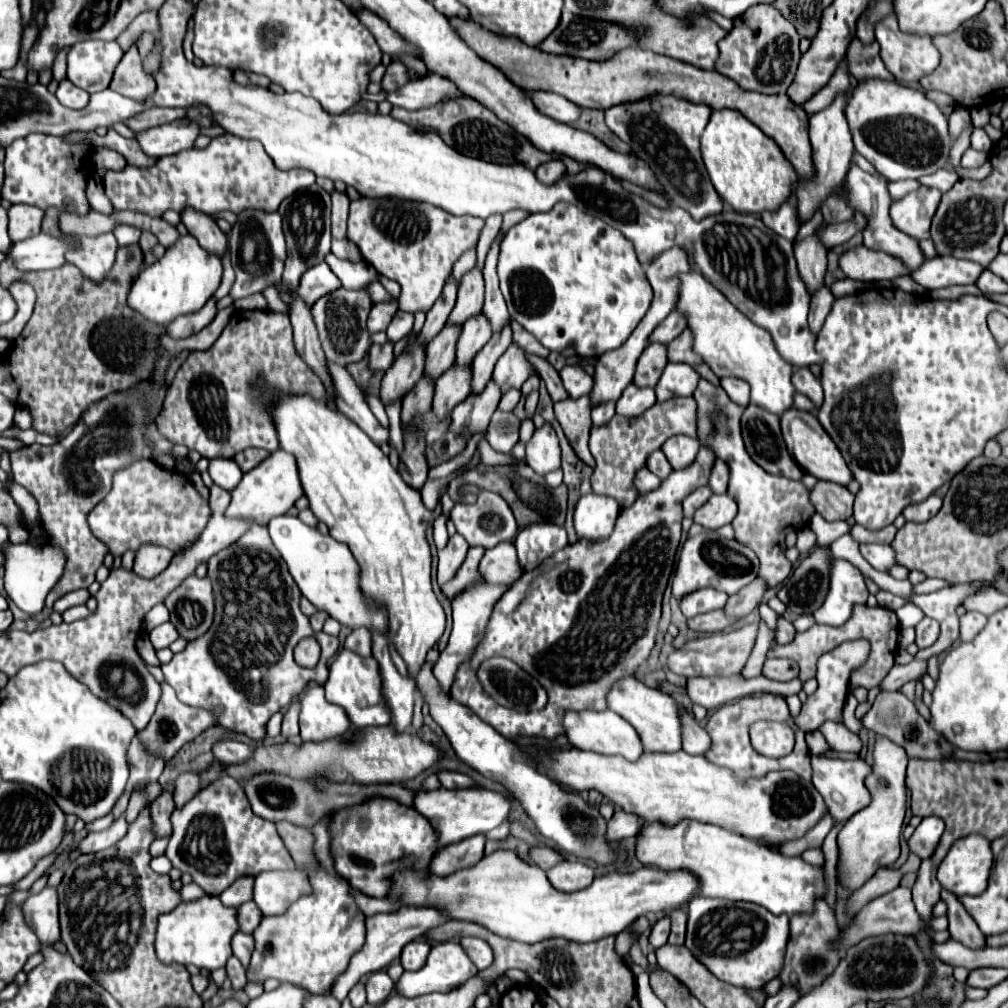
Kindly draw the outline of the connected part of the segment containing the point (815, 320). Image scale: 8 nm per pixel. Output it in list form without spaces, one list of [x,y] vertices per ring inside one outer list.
[[[822,286],[822,288],[818,288],[818,290],[812,294],[810,316],[808,316],[808,324],[810,324],[812,332],[818,332],[818,330],[822,328],[824,318],[830,314],[832,302],[834,302],[834,294],[830,292],[828,286]]]

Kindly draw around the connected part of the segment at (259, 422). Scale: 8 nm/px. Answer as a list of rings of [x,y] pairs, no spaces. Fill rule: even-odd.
[[[236,310],[230,318],[230,324],[224,328],[220,338],[206,352],[192,352],[188,360],[180,366],[174,382],[166,390],[164,408],[156,418],[158,430],[174,444],[186,444],[190,450],[198,450],[204,458],[234,458],[238,452],[246,448],[264,448],[268,452],[278,450],[278,438],[274,424],[260,402],[248,398],[246,384],[252,376],[264,372],[272,388],[278,392],[296,392],[296,394],[312,394],[316,398],[326,396],[324,382],[304,360],[298,356],[292,336],[292,324],[288,314],[272,312],[272,310]]]

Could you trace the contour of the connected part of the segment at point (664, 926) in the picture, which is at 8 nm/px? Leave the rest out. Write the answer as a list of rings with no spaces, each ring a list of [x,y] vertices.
[[[664,916],[664,918],[660,918],[660,920],[654,924],[652,934],[650,934],[650,944],[652,944],[654,948],[664,946],[666,940],[668,940],[668,934],[670,934],[670,918]]]

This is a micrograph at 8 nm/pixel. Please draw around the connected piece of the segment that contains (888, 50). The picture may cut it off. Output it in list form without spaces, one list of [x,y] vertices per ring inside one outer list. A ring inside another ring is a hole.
[[[890,12],[888,16],[884,16],[874,26],[876,42],[880,44],[880,56],[882,56],[884,64],[886,64],[886,68],[894,74],[896,80],[900,80],[900,82],[918,82],[922,76],[930,74],[940,64],[940,52],[932,44],[932,38],[920,36],[920,34],[906,34],[906,32],[902,32],[898,28],[898,22],[896,22],[894,14],[896,12]]]

